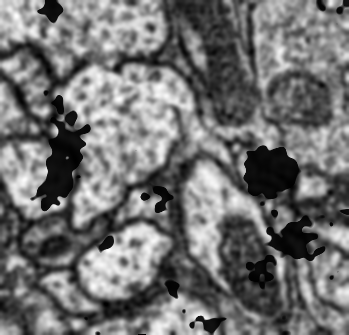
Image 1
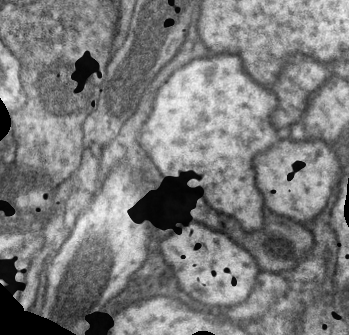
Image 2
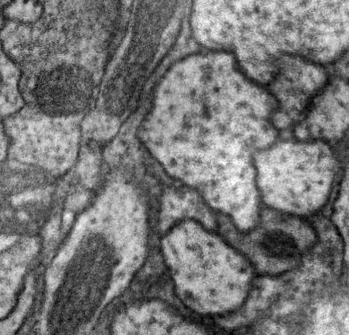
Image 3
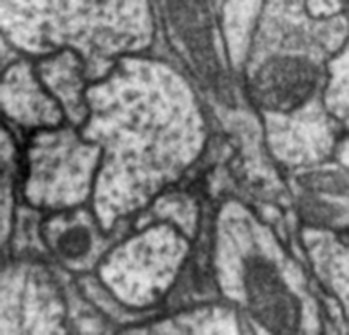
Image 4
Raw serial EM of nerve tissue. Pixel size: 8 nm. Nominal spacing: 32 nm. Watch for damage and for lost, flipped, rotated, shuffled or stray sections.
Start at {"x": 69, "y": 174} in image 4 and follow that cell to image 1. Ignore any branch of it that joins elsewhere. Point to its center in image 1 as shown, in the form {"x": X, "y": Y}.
{"x": 36, "y": 178}

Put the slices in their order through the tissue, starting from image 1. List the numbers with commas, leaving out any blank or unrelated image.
1, 2, 3, 4

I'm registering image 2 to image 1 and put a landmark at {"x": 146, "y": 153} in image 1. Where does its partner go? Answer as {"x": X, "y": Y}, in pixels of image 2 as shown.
{"x": 178, "y": 162}

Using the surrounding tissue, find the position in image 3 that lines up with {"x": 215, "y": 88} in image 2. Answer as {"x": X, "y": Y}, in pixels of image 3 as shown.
{"x": 213, "y": 85}

